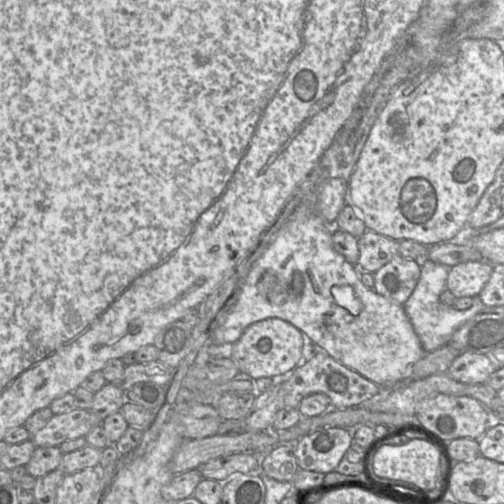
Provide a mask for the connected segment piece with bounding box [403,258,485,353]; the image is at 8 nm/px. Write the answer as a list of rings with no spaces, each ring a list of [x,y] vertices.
[[[427,258],[420,267],[420,277],[410,297],[403,304],[404,310],[420,339],[421,345],[426,353],[446,346],[453,333],[485,308],[479,296],[473,297],[473,304],[469,309],[457,310],[452,305],[444,305],[439,297],[446,289],[446,280],[450,266],[435,263]]]

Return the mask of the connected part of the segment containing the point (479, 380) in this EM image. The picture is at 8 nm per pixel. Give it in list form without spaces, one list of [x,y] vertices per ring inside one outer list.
[[[460,353],[446,374],[461,383],[483,384],[500,367],[486,354]]]

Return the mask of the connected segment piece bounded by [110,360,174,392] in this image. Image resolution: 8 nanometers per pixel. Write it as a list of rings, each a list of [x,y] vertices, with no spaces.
[[[158,360],[147,363],[133,363],[125,368],[119,379],[110,383],[114,383],[125,392],[140,382],[153,382],[165,386],[171,378],[173,369]]]

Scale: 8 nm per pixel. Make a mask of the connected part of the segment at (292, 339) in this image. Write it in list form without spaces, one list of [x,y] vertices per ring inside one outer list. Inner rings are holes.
[[[268,318],[248,326],[241,337],[228,347],[228,355],[239,368],[240,375],[256,380],[290,374],[301,363],[305,335],[291,323]]]

